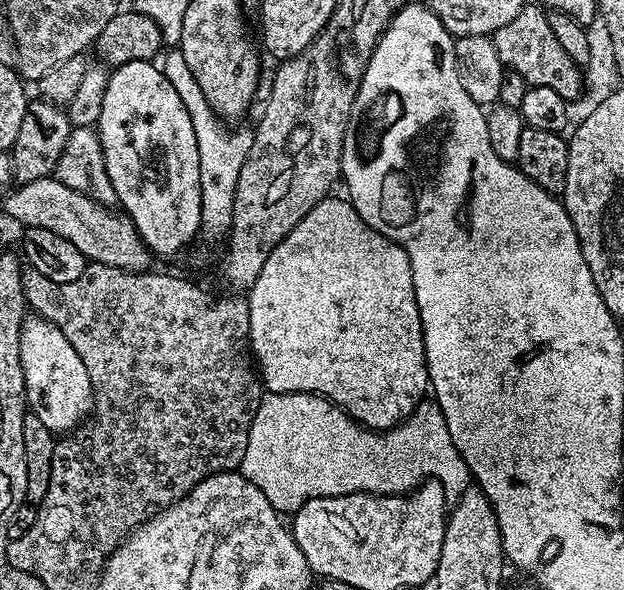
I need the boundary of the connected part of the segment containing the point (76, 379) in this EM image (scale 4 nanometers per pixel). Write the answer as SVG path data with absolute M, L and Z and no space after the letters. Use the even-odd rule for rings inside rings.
M29 315L24 319L21 327L21 367L25 367L28 410L37 415L51 433L66 435L72 432L92 412L89 371L85 371L85 363L81 363L69 339L65 339L51 321L38 315Z

